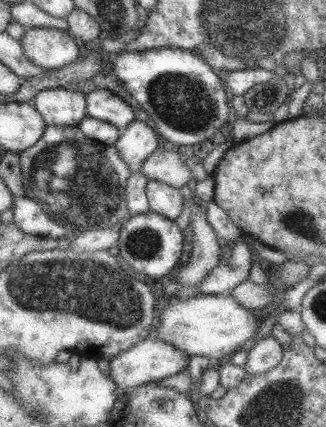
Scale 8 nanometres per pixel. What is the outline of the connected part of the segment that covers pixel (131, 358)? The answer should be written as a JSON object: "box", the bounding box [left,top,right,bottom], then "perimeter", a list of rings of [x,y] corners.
{"box":[109,336,189,391],"perimeter":[[[149,336],[110,358],[109,379],[121,391],[136,388],[149,382],[158,382],[163,377],[178,374],[188,367],[189,359],[188,354],[182,352],[181,349],[176,349],[172,344]]]}

